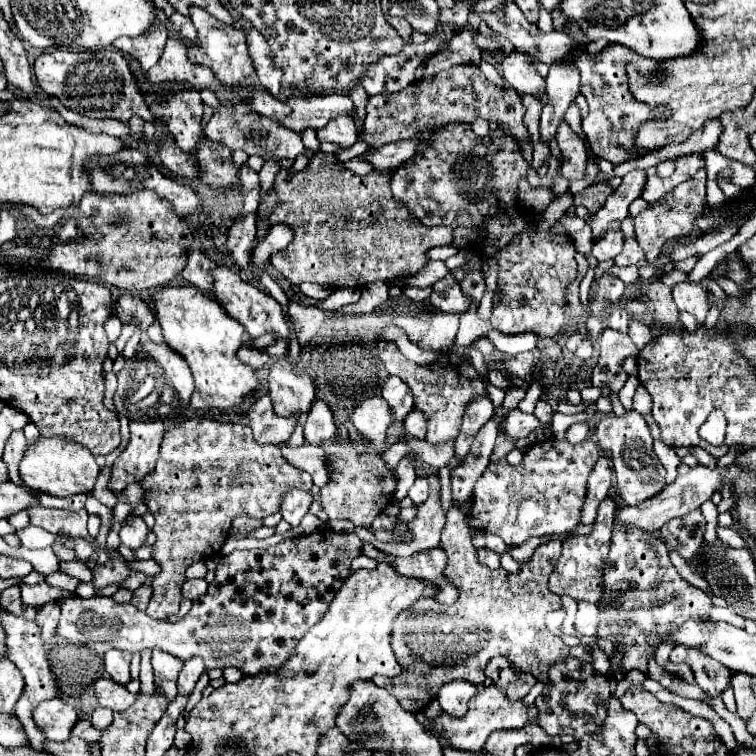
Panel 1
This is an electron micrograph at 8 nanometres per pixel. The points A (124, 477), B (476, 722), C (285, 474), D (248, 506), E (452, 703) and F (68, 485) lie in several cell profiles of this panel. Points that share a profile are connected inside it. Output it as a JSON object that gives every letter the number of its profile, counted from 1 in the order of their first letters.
{"A":1,"B":2,"C":3,"D":3,"E":4,"F":5}

